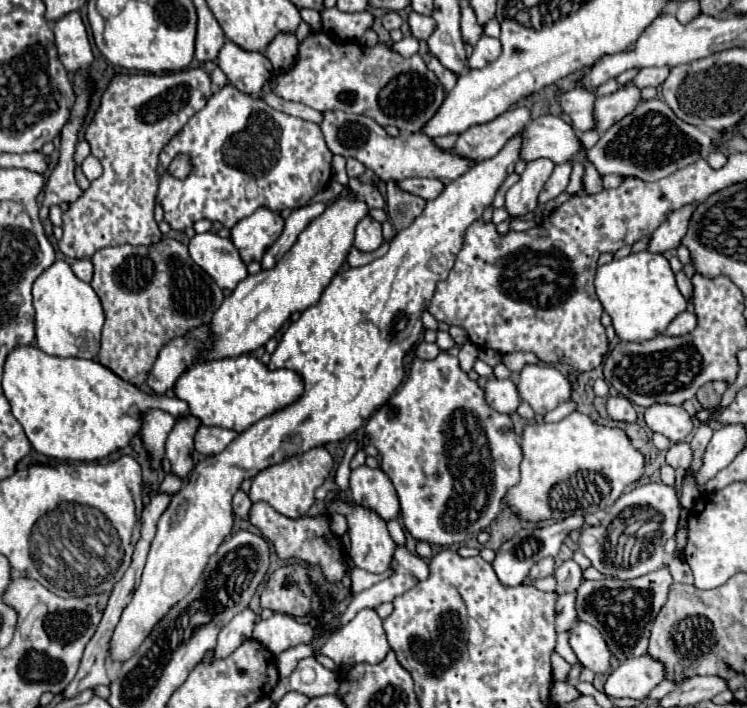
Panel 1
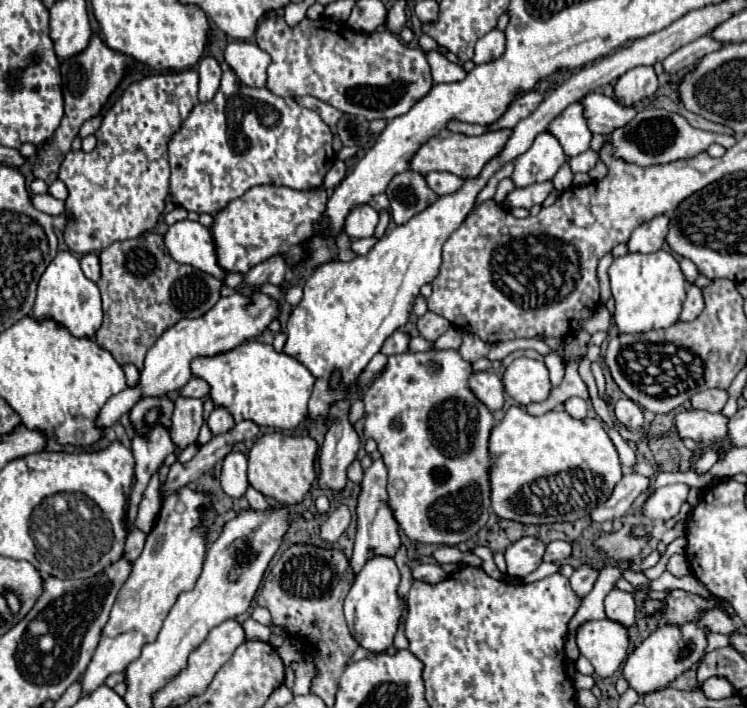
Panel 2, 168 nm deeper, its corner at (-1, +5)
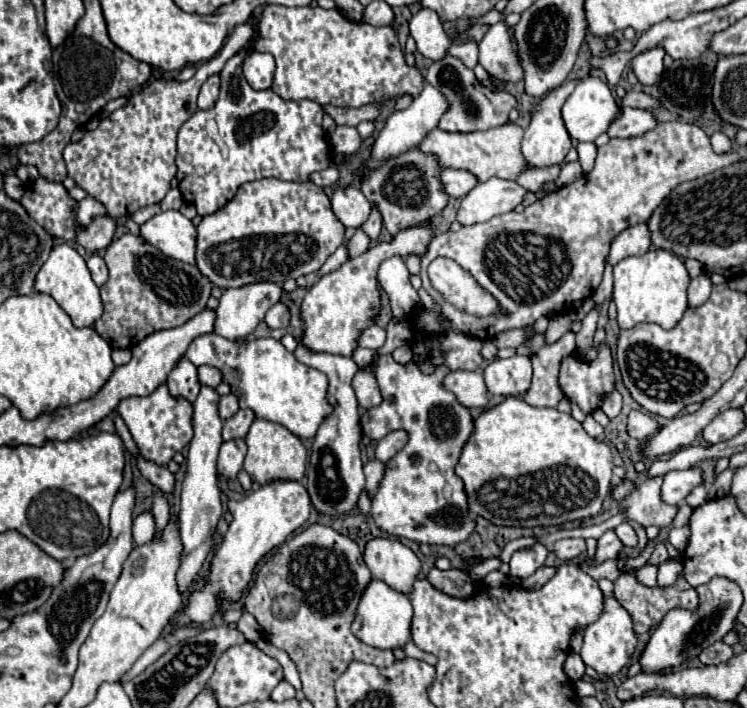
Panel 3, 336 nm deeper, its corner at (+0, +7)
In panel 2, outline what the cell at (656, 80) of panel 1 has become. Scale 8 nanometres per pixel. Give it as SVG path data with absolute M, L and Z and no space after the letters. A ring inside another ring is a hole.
M701 36L691 44L681 46L679 50L675 50L673 54L669 54L661 64L665 72L679 72L683 68L693 66L699 58L703 58L703 54L709 54L713 50L719 50L721 46L715 46L715 42L711 42L711 38Z

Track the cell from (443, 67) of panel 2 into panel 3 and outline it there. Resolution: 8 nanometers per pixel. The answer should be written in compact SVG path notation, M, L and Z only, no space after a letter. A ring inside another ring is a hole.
M446 56L440 62L434 62L428 68L426 82L432 84L436 90L440 90L448 104L448 110L442 114L438 128L444 132L476 132L476 130L488 130L496 128L508 122L508 112L516 106L516 98L506 90L492 90L490 88L490 104L480 104L480 98L484 96L484 86L478 82L474 72L466 68L458 58Z

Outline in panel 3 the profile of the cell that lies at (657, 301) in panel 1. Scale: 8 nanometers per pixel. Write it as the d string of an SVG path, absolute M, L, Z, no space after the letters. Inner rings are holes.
M650 248L644 256L630 256L613 267L612 299L618 308L620 328L634 328L642 322L656 322L662 328L674 328L688 308L686 288L690 276L684 262L668 250Z

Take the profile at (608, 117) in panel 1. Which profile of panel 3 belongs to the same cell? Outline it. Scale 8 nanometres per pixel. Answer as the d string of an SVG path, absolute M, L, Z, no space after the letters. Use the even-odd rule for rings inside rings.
M654 46L638 56L632 58L632 68L634 68L634 74L638 76L640 84L644 86L650 86L658 80L658 74L662 74L664 66L662 66L662 60L664 60L664 48L662 46Z

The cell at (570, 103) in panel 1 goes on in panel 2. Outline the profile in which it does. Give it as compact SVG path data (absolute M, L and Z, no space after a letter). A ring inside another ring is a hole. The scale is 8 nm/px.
M591 92L579 100L583 106L583 116L587 120L587 128L597 134L609 134L613 128L625 126L633 116L633 108L619 106L613 98L607 98L603 94Z

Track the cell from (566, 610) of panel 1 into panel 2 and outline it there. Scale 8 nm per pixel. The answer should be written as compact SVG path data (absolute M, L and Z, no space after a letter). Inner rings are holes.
M589 564L575 568L573 576L569 578L573 592L575 592L579 598L587 596L587 594L593 590L593 584L595 584L597 576L599 576L599 572L597 572L597 570L593 570Z

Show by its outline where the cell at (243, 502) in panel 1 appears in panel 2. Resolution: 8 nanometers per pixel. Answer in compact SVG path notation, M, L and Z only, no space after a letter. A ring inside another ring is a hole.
M231 452L223 460L221 472L221 486L225 494L231 498L243 498L249 482L247 482L247 458L241 452Z

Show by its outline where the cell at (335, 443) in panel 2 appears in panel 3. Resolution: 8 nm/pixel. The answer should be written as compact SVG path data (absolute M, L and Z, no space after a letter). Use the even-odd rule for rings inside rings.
M302 334L294 336L298 346L294 350L296 360L302 364L316 368L328 376L330 388L328 388L328 400L334 408L334 412L322 422L318 428L318 434L312 444L310 452L310 462L306 470L306 490L310 494L312 506L316 508L318 514L322 516L342 516L350 512L356 504L358 498L364 490L364 472L362 472L362 460L360 460L360 438L362 438L362 428L360 428L360 414L358 414L358 402L352 390L352 378L354 372L358 370L356 362L346 356L338 354L324 354L324 352L312 352L302 344Z

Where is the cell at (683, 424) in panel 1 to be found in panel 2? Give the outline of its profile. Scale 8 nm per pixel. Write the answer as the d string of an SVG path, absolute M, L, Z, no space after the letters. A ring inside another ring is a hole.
M677 410L675 428L679 438L713 442L723 438L727 432L727 418L721 414L711 414L707 410Z

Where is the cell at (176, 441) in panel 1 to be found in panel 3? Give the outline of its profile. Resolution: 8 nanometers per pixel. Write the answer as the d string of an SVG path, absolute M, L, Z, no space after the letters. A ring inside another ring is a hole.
M182 356L178 360L178 364L172 368L166 384L168 384L172 396L182 396L182 398L194 402L200 392L198 368L194 364L190 364L190 360L186 356Z

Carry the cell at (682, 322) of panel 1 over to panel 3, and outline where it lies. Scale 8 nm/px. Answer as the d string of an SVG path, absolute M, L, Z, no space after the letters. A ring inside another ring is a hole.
M700 274L696 278L692 278L690 286L688 286L688 304L690 306L700 306L708 300L710 296L710 290L712 290L712 280L710 280L710 274Z

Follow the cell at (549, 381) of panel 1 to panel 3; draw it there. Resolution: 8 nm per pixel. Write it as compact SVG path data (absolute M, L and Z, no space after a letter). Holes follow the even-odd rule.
M512 356L492 360L482 374L490 394L524 396L526 388L530 388L530 372L528 356Z

